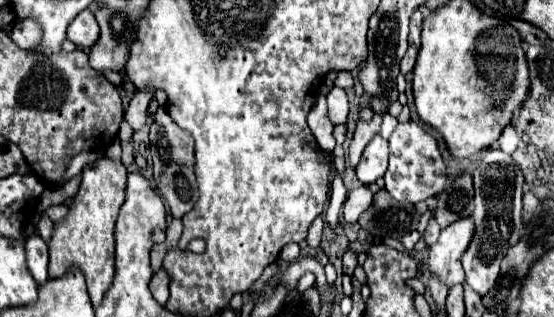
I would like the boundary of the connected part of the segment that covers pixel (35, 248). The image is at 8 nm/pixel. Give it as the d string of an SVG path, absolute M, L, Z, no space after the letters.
M34 234L26 240L26 264L30 274L34 276L34 280L38 284L46 284L48 280L48 246L44 244L44 240Z

